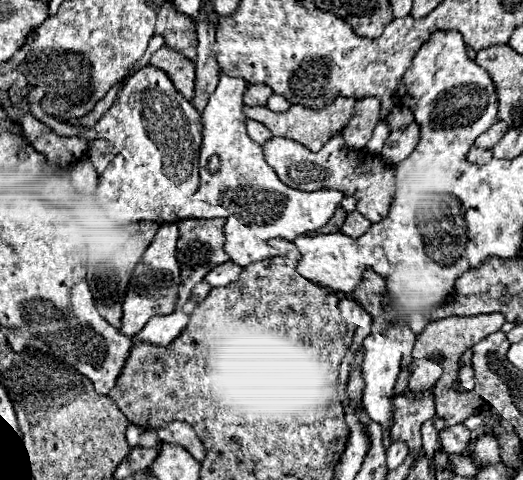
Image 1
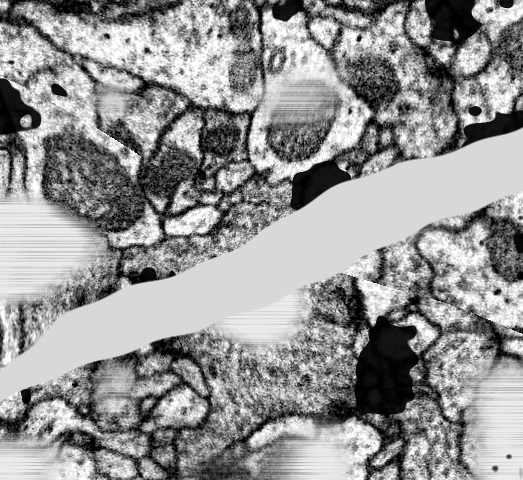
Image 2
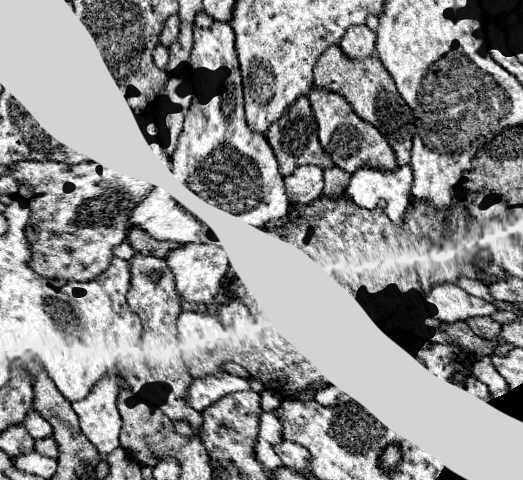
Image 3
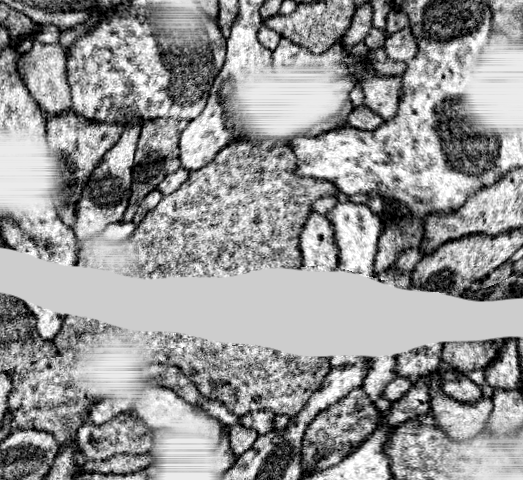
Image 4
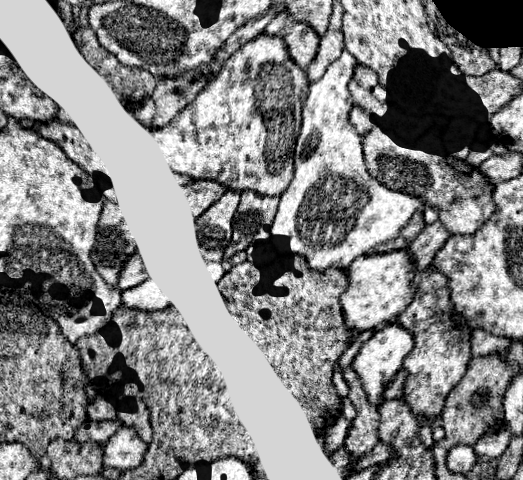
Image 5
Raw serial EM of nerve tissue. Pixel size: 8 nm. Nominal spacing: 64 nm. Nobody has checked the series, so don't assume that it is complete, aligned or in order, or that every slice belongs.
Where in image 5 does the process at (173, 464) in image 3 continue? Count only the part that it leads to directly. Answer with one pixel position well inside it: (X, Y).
(460, 459)

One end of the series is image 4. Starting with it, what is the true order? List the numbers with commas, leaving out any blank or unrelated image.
4, 1, 5, 2, 3

